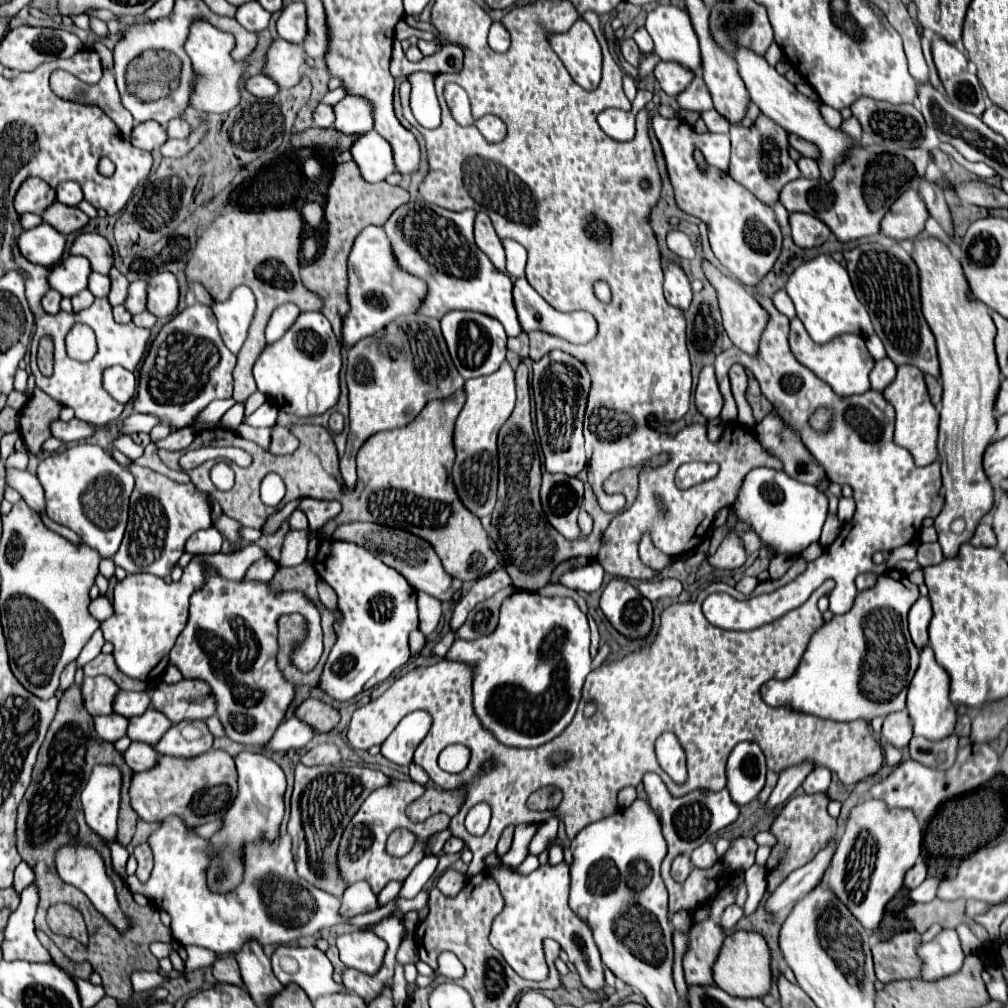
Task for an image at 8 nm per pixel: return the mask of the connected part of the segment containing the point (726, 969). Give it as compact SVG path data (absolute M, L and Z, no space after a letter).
M736 930L724 938L720 954L712 966L712 978L718 988L736 998L760 998L766 996L772 984L770 974L770 950L766 940L758 932Z

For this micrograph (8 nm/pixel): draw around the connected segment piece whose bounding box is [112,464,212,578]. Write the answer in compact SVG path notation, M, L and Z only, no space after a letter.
M130 464L128 470L136 478L128 508L128 530L112 560L128 574L148 572L160 578L170 576L174 564L184 554L184 542L190 538L190 534L212 526L206 494L196 490L196 486L190 482L178 484L150 468Z

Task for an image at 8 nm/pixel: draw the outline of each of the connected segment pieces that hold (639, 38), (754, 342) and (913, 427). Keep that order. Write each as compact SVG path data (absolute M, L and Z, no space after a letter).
M636 30L636 34L634 34L634 40L636 40L636 44L638 44L638 48L644 52L644 54L650 54L652 52L652 48L654 48L654 42L652 42L652 38L650 38L650 34L646 32L646 30Z
M702 260L702 268L704 274L708 278L708 282L714 286L716 294L718 294L718 304L720 304L720 312L722 312L722 320L724 320L724 328L730 336L730 340L734 342L734 346L738 346L740 350L744 350L746 354L754 356L758 350L758 342L760 342L760 334L766 326L768 320L768 312L756 302L756 298L732 276L720 272L712 262Z
M900 366L896 380L884 390L884 398L894 406L896 410L896 432L894 432L894 442L898 446L904 446L916 466L928 466L936 460L936 430L938 430L938 410L930 402L926 384L924 384L924 374L916 370L914 366Z

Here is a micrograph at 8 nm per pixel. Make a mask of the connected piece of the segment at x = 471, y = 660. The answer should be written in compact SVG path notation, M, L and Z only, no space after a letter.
M522 590L504 600L500 608L500 624L490 636L482 636L478 640L456 638L444 658L472 666L474 712L480 718L482 726L490 730L498 742L514 748L536 748L556 738L572 722L580 702L584 678L592 670L588 648L588 620L576 602L572 602L572 598L544 598Z

